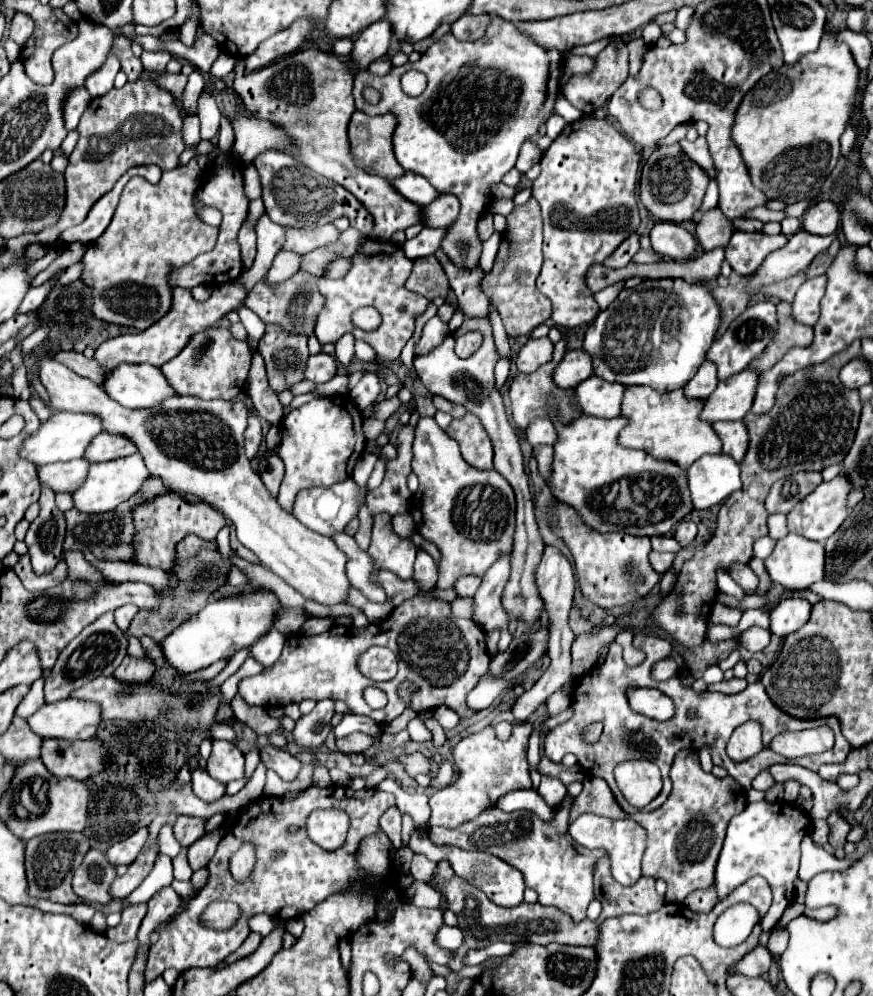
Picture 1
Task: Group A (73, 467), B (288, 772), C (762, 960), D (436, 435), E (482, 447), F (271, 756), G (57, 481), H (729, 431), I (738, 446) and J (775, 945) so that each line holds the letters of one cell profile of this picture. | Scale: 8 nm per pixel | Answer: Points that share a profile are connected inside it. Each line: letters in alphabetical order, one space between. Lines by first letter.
A G
B F
C
D
E
H I
J

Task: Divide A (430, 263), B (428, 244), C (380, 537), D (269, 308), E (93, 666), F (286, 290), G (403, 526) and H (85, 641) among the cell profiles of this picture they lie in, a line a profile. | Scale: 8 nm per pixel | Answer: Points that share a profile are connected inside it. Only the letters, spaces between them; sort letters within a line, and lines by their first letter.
A
B
C
D F
E H
G

